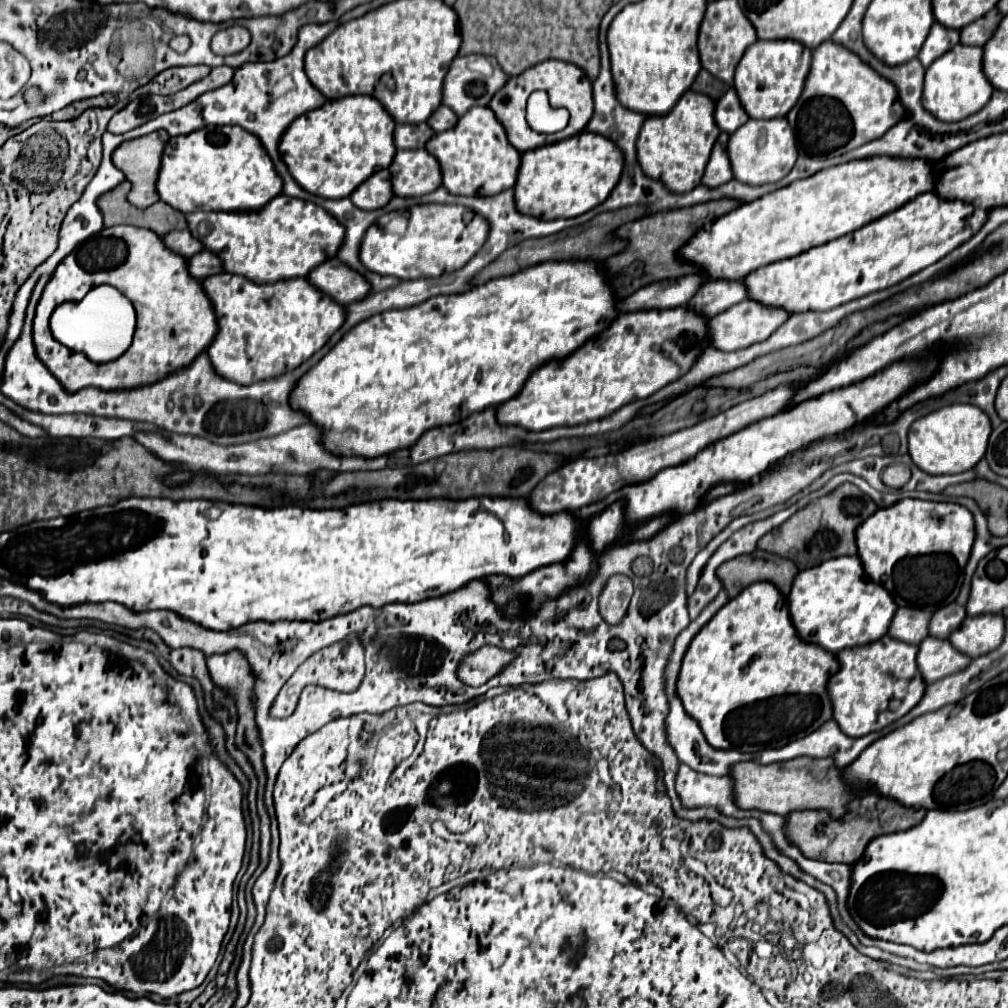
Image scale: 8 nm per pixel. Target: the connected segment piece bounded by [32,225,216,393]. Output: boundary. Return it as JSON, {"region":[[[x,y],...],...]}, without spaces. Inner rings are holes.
{"region":[[[116,225],[102,229],[98,235],[74,249],[52,273],[42,297],[36,305],[32,323],[32,339],[38,359],[46,369],[70,391],[84,387],[126,389],[154,383],[172,371],[178,371],[210,345],[216,335],[216,315],[198,279],[190,277],[186,259],[172,253],[154,231],[134,225]],[[96,285],[112,285],[126,295],[138,311],[138,331],[132,345],[114,361],[94,363],[84,353],[70,351],[52,339],[48,317],[54,311],[54,301],[82,299]]]}

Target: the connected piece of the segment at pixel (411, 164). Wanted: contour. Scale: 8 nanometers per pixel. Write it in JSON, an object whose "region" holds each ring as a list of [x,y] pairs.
{"region":[[[396,151],[390,167],[392,189],[398,197],[420,197],[436,191],[442,185],[438,175],[438,161],[430,159],[426,151]]]}

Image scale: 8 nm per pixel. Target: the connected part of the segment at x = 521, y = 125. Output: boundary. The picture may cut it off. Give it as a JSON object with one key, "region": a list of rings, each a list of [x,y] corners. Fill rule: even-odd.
{"region":[[[542,61],[530,69],[526,69],[522,75],[518,77],[510,77],[506,81],[506,85],[502,89],[498,89],[498,95],[494,95],[488,103],[488,107],[494,111],[496,119],[502,123],[502,127],[506,129],[506,137],[510,141],[510,145],[514,149],[518,149],[520,153],[542,147],[546,143],[554,143],[554,141],[562,141],[568,139],[572,135],[578,135],[586,129],[586,123],[590,121],[590,115],[594,111],[594,103],[592,103],[592,85],[586,79],[586,75],[582,75],[582,71],[578,71],[578,67],[574,67],[572,63],[562,63],[562,61]],[[542,89],[548,93],[550,105],[552,107],[564,107],[570,113],[570,121],[568,125],[554,135],[540,135],[536,131],[530,129],[528,121],[526,121],[526,101],[530,97],[532,91]]]}

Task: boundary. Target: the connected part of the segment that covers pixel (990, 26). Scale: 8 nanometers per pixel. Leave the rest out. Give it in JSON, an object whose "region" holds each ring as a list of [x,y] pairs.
{"region":[[[992,9],[988,11],[982,19],[976,19],[974,23],[966,25],[962,31],[960,31],[960,43],[962,45],[974,45],[974,47],[984,47],[984,43],[990,39],[990,35],[996,31],[998,23],[1000,23],[1002,15]]]}

